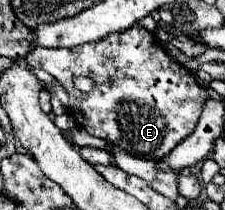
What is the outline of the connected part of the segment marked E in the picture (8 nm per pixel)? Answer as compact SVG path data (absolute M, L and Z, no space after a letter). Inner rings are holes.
M133 25L131 29L123 33L113 33L105 41L79 45L73 49L33 49L27 53L27 63L35 69L45 69L51 73L67 91L71 99L71 113L79 127L83 127L89 135L107 139L117 143L121 149L131 153L133 157L143 159L161 159L169 155L185 137L189 137L199 121L199 115L203 111L205 101L209 99L209 93L203 85L199 85L193 77L193 73L171 61L167 51L157 43L155 35L147 29ZM73 77L89 77L93 79L93 89L83 93L73 85Z

